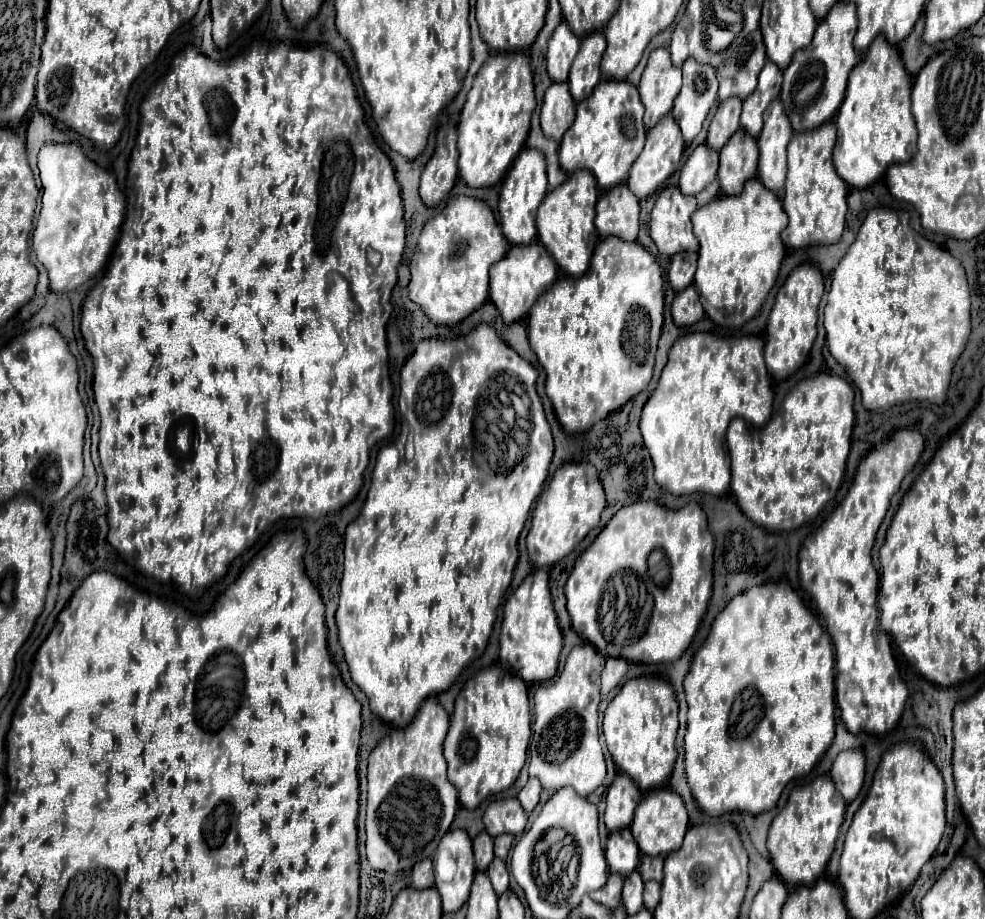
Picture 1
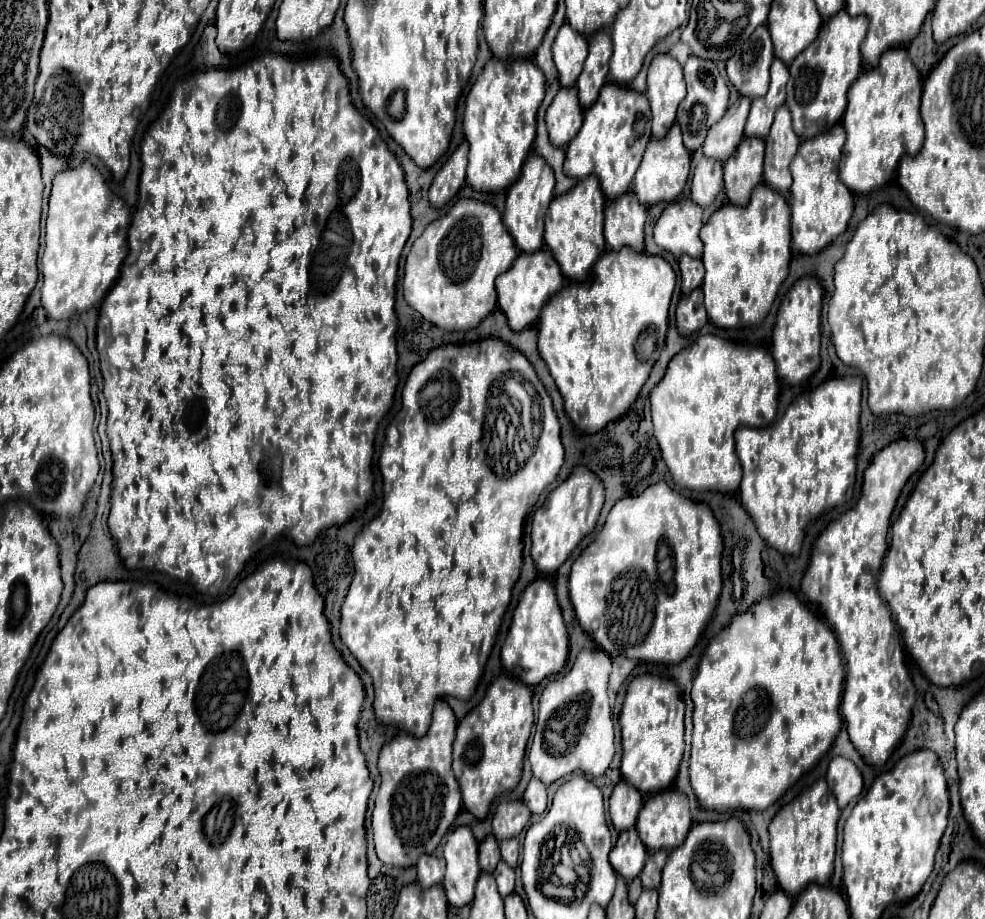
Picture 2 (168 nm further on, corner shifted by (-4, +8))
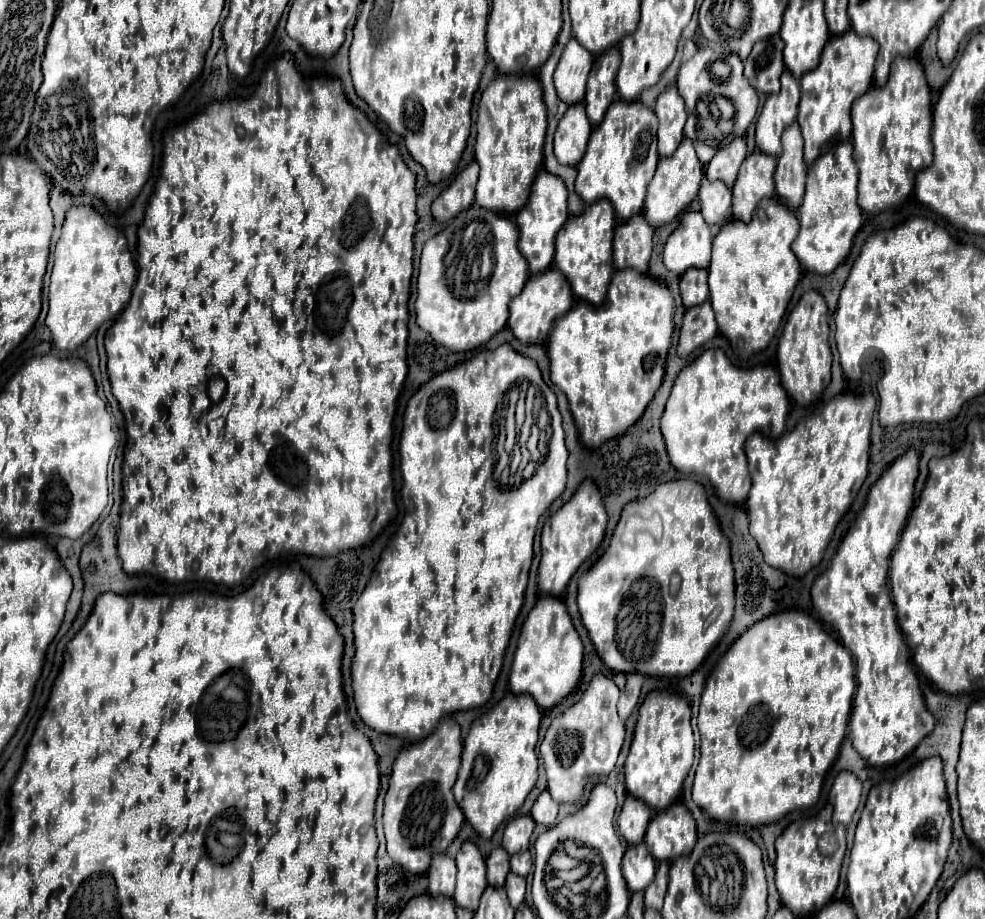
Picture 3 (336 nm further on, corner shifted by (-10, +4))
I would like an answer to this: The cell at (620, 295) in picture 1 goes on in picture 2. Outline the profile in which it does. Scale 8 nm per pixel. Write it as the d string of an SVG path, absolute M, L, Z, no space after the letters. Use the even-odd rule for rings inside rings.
M624 247L620 251L604 253L596 261L594 277L590 281L570 283L544 307L538 329L538 351L564 397L568 417L582 433L598 433L608 423L624 417L630 411L664 347L674 283L676 275L666 259L634 253L632 249Z

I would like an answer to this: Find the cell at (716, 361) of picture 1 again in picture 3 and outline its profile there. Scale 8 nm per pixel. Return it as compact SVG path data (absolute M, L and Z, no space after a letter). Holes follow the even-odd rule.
M706 349L700 357L696 357L678 373L672 393L666 401L666 409L662 415L662 435L666 441L670 463L680 473L706 477L722 501L742 503L746 501L750 491L750 473L742 449L744 441L756 431L766 433L770 439L780 437L789 412L790 401L774 367L758 365L752 369L741 369L730 363L722 349Z

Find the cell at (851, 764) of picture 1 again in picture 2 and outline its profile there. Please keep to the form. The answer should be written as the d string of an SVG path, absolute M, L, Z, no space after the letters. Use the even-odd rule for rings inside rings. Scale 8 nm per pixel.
M834 757L828 767L828 789L838 801L838 807L844 809L856 795L862 791L862 775L856 765L844 757Z

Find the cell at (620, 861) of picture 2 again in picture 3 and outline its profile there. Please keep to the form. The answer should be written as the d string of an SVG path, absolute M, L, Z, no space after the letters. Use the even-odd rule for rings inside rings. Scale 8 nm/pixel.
M644 843L630 845L626 849L624 859L622 859L622 873L624 873L630 893L644 891L648 883L654 879L654 871L656 871L656 861L648 853Z

